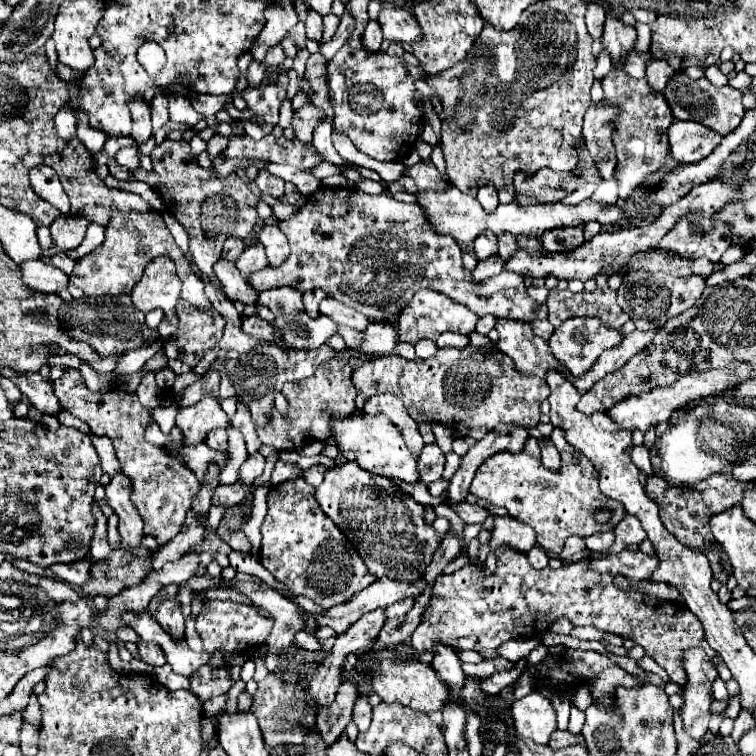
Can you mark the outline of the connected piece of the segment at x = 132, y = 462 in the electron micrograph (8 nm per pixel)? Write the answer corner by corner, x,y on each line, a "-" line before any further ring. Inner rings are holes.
69,369
61,379
53,381
53,391
59,397
63,409
84,421
95,435
105,435
113,441
121,471
133,479
131,499
145,521
145,537
155,537
159,545
163,545
167,539
173,539
185,523
187,507
191,507
199,483
193,471
177,463
167,449
145,441
143,431
153,419
151,411
139,403
135,393
125,393
119,389
111,389
107,393
91,393
79,375
79,369
-
183,503
187,503
187,507

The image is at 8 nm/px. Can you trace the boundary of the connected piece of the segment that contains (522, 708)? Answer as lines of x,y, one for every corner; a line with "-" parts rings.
533,691
511,705
511,719
515,735
521,739
531,739
539,745
547,745
551,733
557,729
557,713
551,701

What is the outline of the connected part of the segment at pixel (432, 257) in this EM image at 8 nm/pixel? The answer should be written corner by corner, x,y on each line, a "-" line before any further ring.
321,187
313,195
307,197
307,203
297,209
291,217
279,221
281,231
287,235
291,243
291,253
281,267
265,267
249,277
255,289
267,291
283,285
295,287
301,293
321,287
329,297
353,307
355,311
367,315
369,319
391,319
399,313
401,307
413,299
417,289
431,289
447,295
449,299
467,305
479,317
489,313
497,317
521,319
521,321
537,321
547,319
547,305
537,303
527,295
527,287
523,277
517,273
501,271
497,277
487,283
473,283
471,271
463,267
461,249
457,241
449,235
439,235
429,227
429,221
419,215
419,203
397,201
389,191
381,195
365,195
355,187

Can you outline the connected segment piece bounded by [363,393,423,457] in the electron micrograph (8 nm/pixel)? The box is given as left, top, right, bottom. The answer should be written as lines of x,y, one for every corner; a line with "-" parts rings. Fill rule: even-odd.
381,393
381,395
373,395
367,399
365,413
383,413
391,419
391,423
395,423
395,427
401,431
409,451
413,451
413,455
421,455
423,449
423,439
421,433
417,431
417,423
409,417
409,413
405,411
405,405
401,403
401,399
397,399
395,395
389,393

